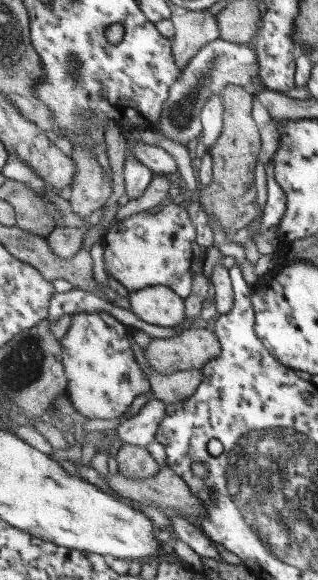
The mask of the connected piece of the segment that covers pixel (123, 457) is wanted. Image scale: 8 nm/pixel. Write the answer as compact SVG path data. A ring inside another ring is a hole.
M126 443L116 454L118 470L126 476L134 479L146 479L156 475L160 469L160 464L152 458L152 454L146 447Z

